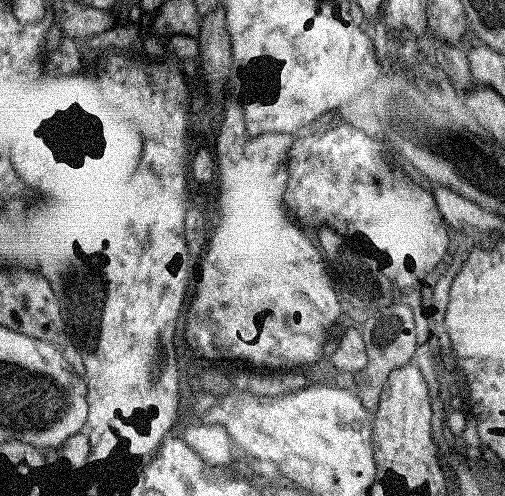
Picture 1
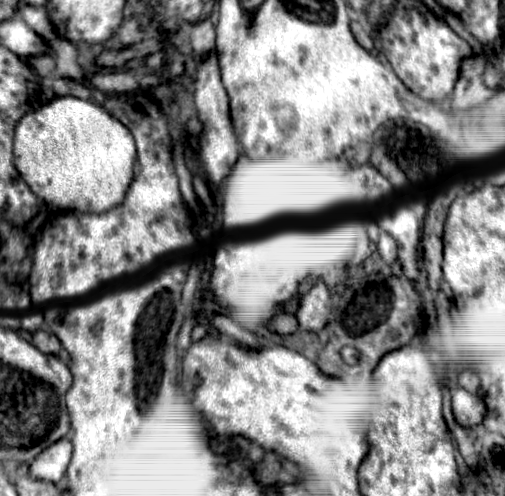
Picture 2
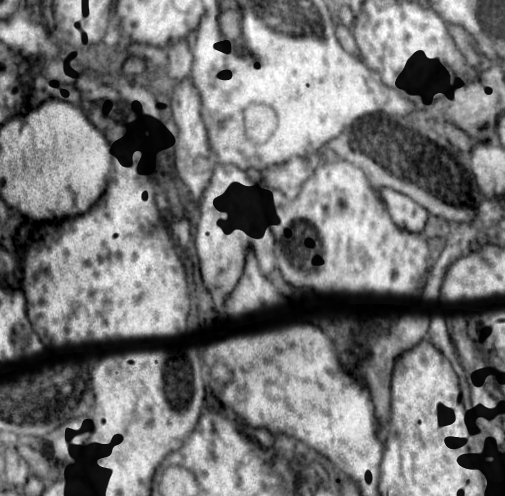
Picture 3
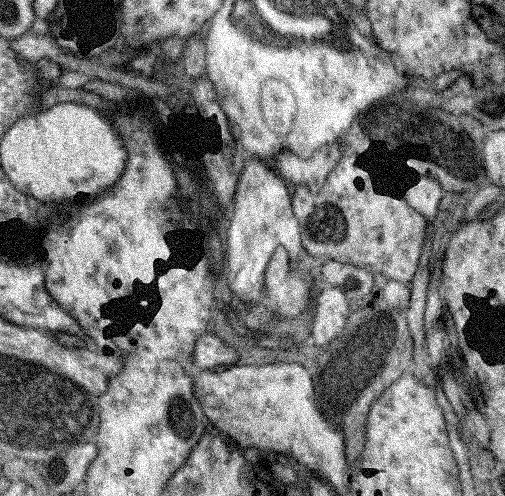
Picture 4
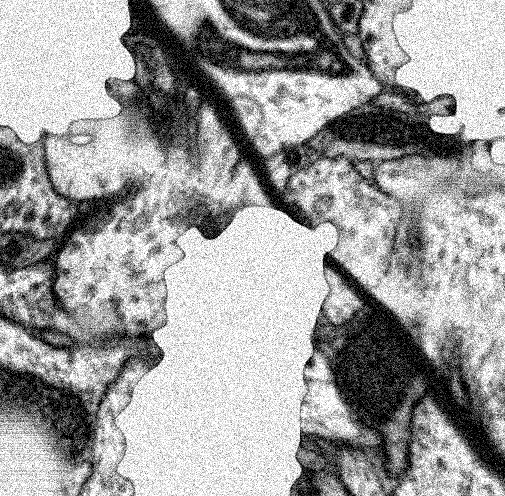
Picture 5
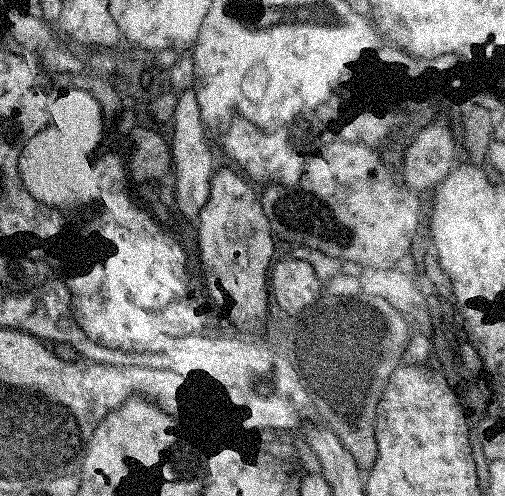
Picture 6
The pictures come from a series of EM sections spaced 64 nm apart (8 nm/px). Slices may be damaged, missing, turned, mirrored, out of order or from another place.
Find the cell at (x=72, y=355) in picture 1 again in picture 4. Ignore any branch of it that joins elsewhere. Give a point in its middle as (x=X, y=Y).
(x=70, y=341)

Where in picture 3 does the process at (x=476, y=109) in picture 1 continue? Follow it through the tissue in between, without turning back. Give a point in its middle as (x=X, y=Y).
(x=495, y=169)

